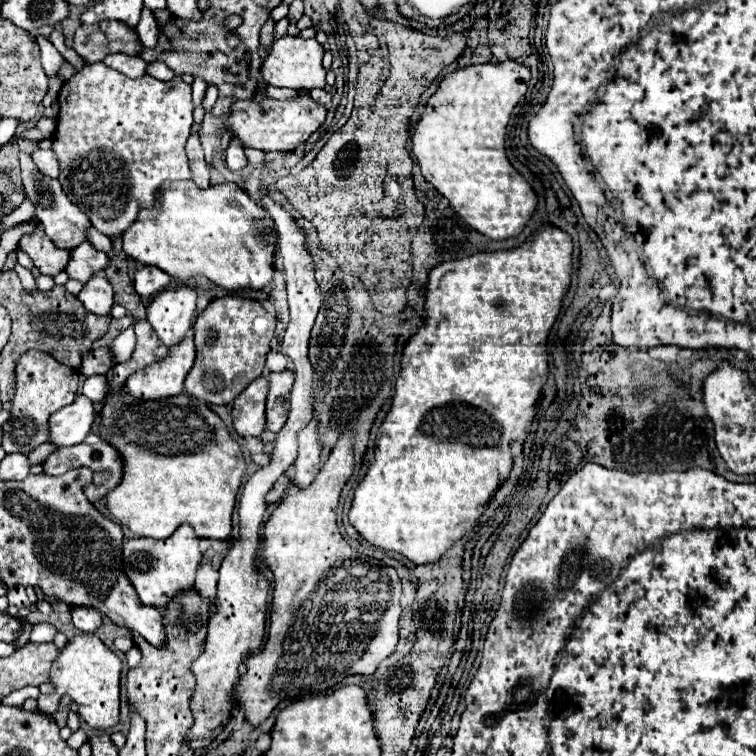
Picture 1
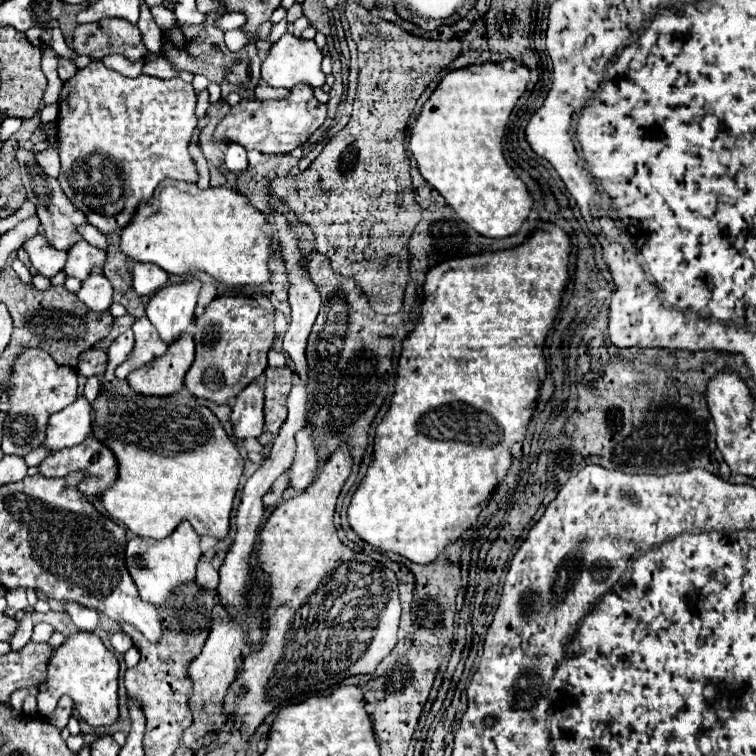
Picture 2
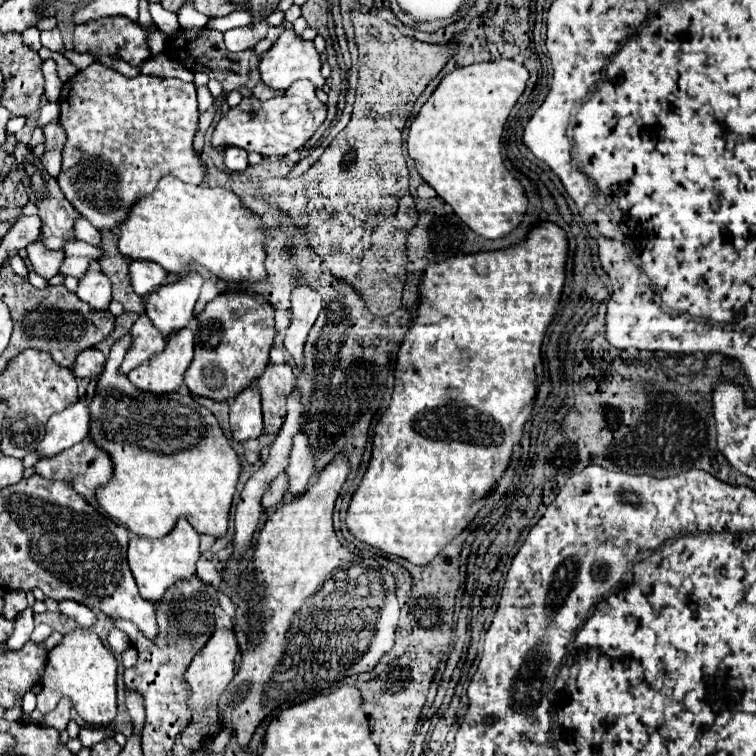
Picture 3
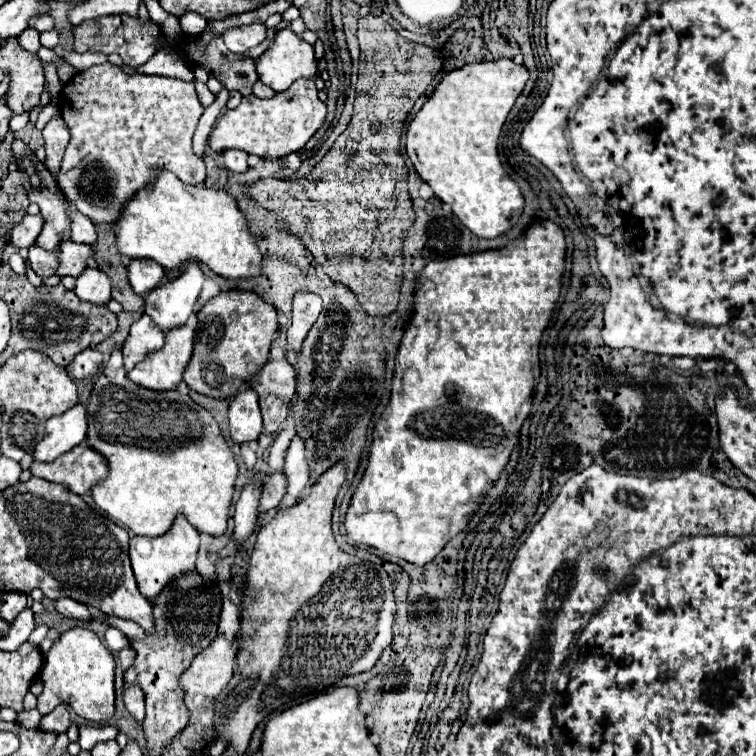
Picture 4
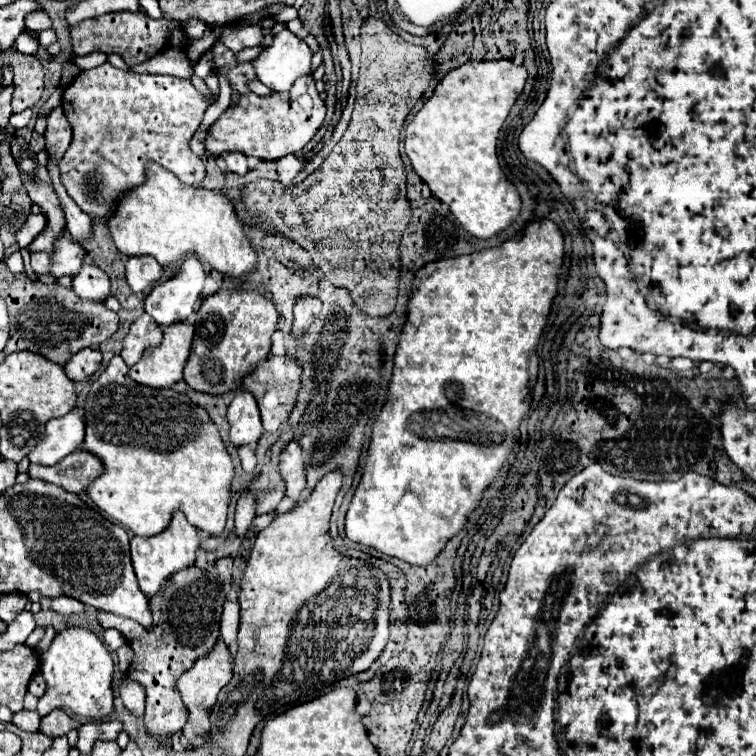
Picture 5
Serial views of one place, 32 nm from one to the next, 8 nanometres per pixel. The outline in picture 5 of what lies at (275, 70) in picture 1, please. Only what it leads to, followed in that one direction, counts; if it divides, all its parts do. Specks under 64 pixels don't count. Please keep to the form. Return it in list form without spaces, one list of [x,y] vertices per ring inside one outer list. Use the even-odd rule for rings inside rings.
[[[284,28],[254,60],[254,68],[262,84],[274,92],[286,92],[296,78],[312,74],[312,50],[302,38]]]

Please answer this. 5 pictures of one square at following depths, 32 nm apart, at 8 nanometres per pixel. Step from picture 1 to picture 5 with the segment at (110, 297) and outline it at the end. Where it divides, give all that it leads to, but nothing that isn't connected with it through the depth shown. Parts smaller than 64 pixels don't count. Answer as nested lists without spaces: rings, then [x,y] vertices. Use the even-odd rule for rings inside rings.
[[[82,264],[80,272],[74,276],[72,288],[82,300],[104,302],[110,296],[110,278],[96,264]]]

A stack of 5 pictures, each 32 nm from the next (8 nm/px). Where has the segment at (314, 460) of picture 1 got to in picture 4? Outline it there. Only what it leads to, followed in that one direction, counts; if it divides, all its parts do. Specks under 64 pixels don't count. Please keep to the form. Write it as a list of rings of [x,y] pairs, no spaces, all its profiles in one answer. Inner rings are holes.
[[[296,436],[292,440],[282,472],[288,478],[288,494],[298,498],[304,492],[304,488],[308,486],[308,480],[310,480],[310,464],[308,464],[308,458],[306,458],[304,440],[300,440],[300,436]]]

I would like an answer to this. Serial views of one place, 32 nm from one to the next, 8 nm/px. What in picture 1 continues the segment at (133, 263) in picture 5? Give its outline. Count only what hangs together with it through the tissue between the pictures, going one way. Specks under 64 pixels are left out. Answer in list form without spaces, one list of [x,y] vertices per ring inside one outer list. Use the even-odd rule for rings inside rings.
[[[140,266],[134,276],[134,288],[142,298],[150,298],[170,286],[170,276],[154,266]]]

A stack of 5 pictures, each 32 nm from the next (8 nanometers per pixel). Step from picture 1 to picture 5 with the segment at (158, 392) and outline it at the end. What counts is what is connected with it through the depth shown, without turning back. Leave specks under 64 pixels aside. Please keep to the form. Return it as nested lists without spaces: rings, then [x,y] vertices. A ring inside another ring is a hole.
[[[186,322],[164,328],[164,340],[160,346],[144,352],[142,360],[130,368],[128,376],[144,386],[172,388],[182,380],[182,370],[192,350],[194,328]]]

